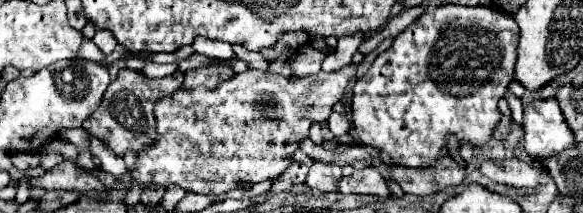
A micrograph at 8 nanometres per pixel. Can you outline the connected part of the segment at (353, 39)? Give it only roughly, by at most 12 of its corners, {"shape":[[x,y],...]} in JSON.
{"shape":[[363,33],[337,39],[335,55],[323,61],[323,71],[349,65]]}

